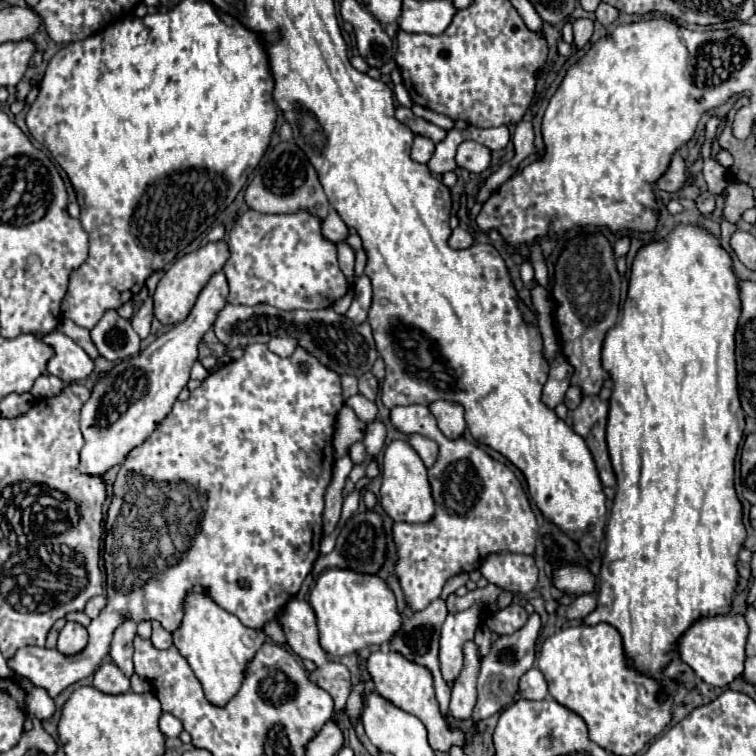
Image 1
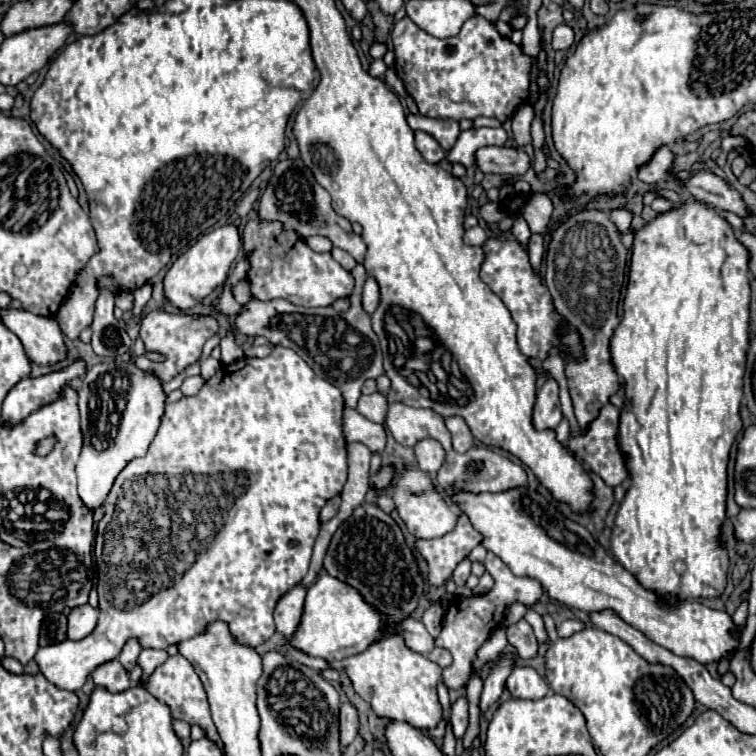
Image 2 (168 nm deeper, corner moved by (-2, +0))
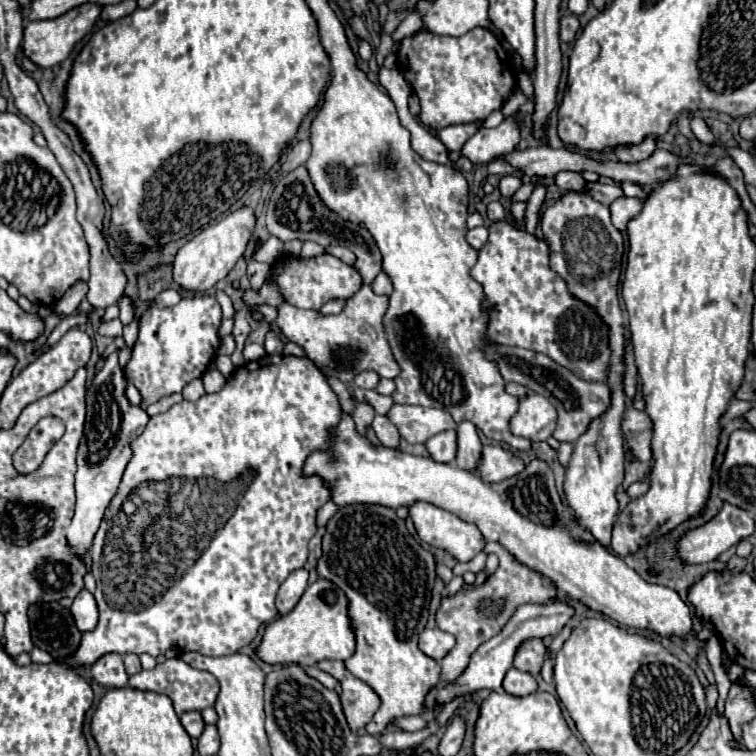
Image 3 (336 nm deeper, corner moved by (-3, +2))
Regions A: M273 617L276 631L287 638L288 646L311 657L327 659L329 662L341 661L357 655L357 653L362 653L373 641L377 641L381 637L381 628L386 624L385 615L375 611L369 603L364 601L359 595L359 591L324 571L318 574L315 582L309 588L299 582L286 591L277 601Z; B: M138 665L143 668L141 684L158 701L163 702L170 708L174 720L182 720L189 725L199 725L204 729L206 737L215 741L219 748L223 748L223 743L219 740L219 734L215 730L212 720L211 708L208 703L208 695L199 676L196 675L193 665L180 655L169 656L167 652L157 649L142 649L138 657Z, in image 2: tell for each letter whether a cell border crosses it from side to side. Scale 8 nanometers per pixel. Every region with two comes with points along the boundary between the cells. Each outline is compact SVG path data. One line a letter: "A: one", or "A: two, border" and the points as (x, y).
A: two, border (306, 588), (298, 625), (287, 638)
B: two, border (170, 656), (156, 667), (142, 681)

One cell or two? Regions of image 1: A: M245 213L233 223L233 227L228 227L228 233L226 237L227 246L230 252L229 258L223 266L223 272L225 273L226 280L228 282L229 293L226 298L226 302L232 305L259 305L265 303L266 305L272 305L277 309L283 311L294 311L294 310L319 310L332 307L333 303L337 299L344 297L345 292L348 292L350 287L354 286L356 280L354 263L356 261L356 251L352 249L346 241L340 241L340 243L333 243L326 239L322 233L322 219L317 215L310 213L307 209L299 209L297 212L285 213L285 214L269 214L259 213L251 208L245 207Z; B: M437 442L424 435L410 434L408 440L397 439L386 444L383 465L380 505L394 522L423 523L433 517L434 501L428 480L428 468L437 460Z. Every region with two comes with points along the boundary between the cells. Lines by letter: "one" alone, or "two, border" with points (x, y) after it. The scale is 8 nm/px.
A: two, border (336, 244), (337, 262), (349, 288)
B: two, border (408, 440), (410, 446), (427, 468)

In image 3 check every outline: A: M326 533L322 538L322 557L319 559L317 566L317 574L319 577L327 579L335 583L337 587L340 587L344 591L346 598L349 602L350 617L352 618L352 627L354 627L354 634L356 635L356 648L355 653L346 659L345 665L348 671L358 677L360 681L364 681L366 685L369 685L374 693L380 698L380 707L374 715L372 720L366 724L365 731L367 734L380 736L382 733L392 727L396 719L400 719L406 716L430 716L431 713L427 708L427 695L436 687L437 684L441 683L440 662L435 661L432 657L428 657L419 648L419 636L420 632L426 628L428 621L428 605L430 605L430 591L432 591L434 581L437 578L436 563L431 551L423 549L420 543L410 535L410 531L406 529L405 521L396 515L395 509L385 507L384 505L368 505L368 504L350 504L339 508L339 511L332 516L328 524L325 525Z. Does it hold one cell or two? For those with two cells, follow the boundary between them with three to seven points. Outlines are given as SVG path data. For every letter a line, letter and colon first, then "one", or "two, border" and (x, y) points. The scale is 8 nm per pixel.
A: one

